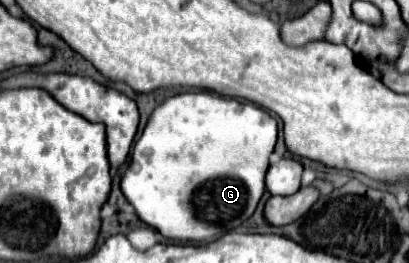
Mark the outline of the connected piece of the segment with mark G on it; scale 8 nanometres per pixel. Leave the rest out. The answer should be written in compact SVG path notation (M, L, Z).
M184 92L184 94L176 94L166 98L160 106L154 108L154 112L150 114L150 120L142 132L142 136L136 140L134 148L132 148L132 156L130 156L130 164L122 176L122 192L126 196L126 200L134 206L138 218L142 222L146 222L148 226L152 226L154 230L158 230L162 236L172 238L172 240L182 240L182 242L210 242L216 240L212 236L222 236L234 228L238 228L244 220L248 220L262 194L264 194L264 174L268 168L268 158L276 146L276 120L262 110L260 106L252 104L252 102L240 102L236 98L228 98L228 96L220 96L214 92Z

